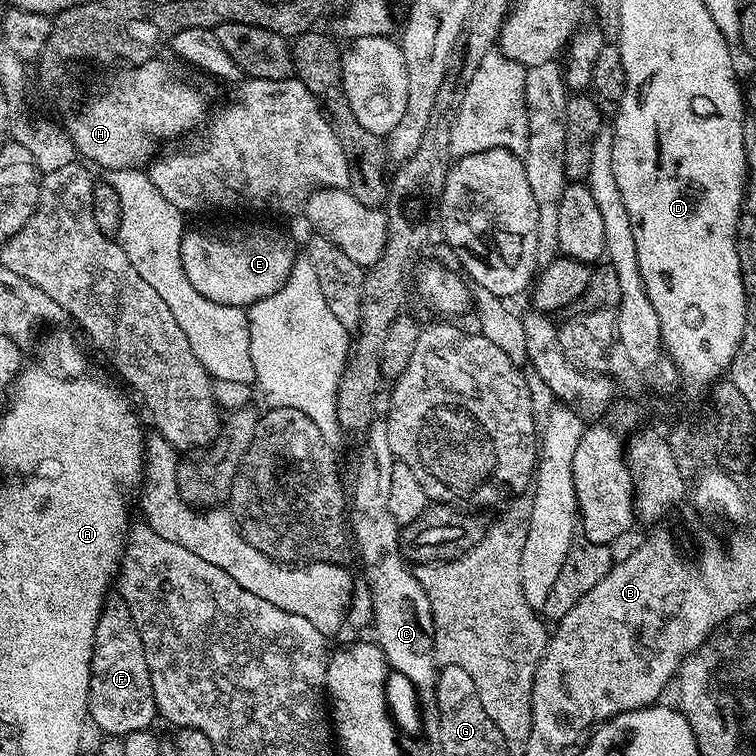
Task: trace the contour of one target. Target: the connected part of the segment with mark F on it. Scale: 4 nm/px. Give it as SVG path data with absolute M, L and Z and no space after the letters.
M119 594L109 595L100 611L92 655L88 714L91 723L96 723L108 738L123 738L140 730L149 730L158 720L142 638L138 638L138 626L134 626L134 618L130 618L130 606L126 606Z

